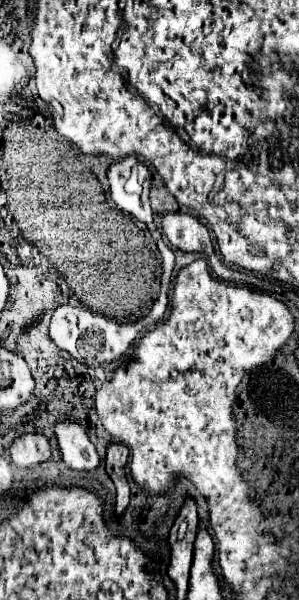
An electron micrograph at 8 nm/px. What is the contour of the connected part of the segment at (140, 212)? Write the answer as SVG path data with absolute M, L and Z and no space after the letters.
M124 159L124 165L120 165L120 167L116 165L110 169L108 177L110 177L112 201L118 205L118 209L136 217L136 221L142 221L148 225L148 229L156 229L154 236L161 236L154 224L154 214L149 200L150 189L144 189L139 184L137 167L134 167L134 163L138 163L138 161Z

